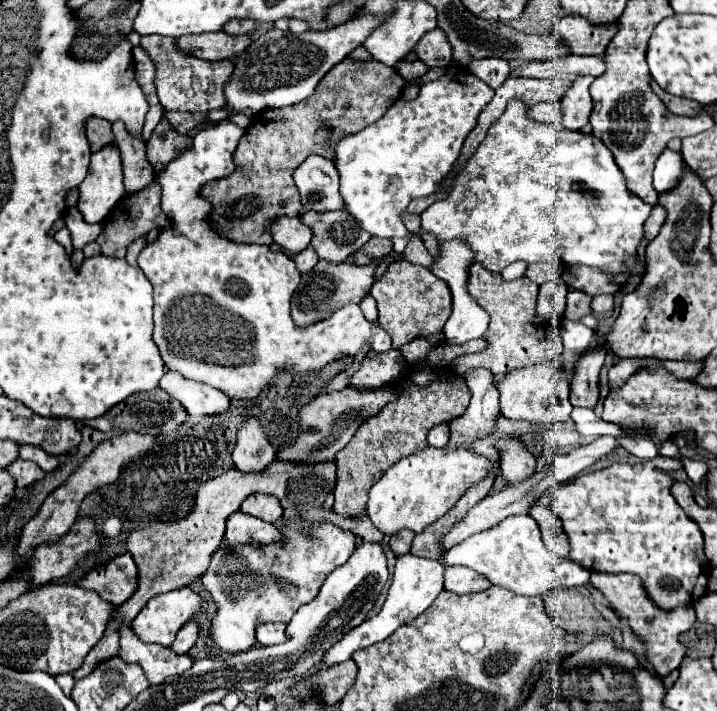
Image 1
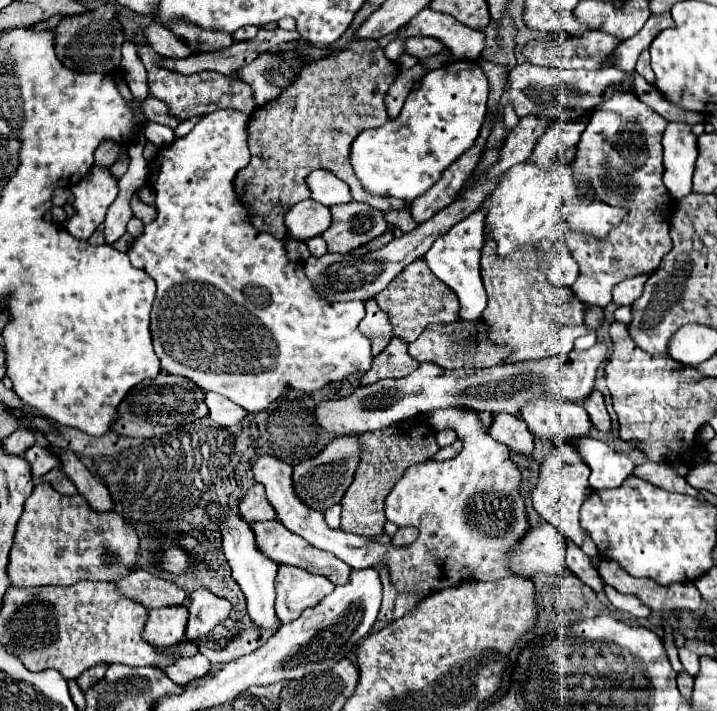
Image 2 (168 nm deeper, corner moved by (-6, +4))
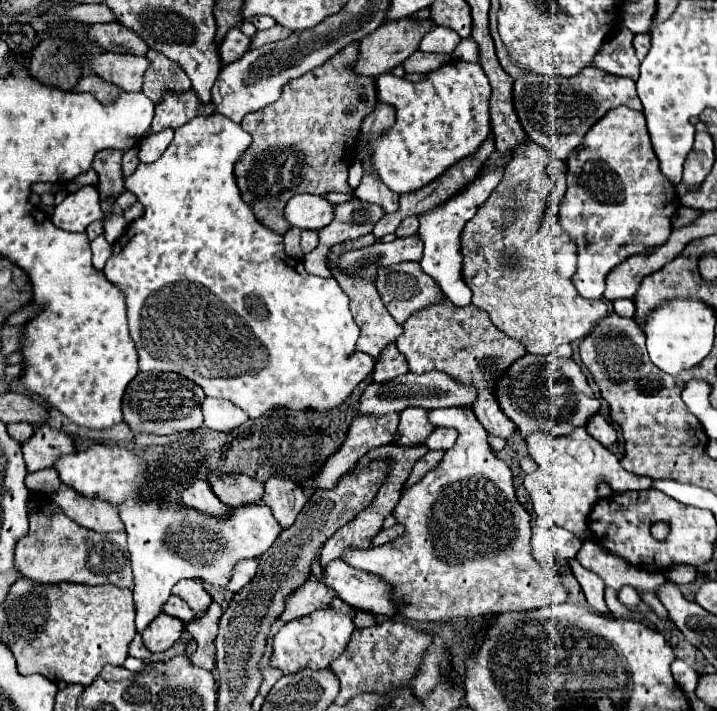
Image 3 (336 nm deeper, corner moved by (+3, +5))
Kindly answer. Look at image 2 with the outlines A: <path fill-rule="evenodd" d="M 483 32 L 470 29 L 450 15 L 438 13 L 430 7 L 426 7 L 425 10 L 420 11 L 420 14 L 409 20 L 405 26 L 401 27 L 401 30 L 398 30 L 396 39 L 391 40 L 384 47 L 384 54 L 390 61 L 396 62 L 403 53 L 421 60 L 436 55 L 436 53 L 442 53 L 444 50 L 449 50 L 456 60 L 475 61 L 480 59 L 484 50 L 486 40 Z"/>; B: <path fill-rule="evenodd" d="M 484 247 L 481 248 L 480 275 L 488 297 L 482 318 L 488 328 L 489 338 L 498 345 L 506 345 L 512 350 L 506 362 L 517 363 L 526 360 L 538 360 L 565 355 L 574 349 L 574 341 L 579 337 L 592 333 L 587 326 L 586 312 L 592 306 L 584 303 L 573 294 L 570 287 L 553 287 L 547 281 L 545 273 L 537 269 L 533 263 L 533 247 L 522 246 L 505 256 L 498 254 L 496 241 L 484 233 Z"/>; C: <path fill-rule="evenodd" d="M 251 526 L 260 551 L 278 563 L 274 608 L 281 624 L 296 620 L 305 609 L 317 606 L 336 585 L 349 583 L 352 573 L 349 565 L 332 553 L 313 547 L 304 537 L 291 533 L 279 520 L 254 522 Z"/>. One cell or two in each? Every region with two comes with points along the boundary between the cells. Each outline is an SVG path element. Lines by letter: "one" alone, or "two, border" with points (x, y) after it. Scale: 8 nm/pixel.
A: two, border (446, 49), (433, 36), (412, 35), (403, 43), (402, 50), (404, 52)
B: one
C: two, border (278, 564), (290, 564), (314, 574), (321, 574), (335, 585)

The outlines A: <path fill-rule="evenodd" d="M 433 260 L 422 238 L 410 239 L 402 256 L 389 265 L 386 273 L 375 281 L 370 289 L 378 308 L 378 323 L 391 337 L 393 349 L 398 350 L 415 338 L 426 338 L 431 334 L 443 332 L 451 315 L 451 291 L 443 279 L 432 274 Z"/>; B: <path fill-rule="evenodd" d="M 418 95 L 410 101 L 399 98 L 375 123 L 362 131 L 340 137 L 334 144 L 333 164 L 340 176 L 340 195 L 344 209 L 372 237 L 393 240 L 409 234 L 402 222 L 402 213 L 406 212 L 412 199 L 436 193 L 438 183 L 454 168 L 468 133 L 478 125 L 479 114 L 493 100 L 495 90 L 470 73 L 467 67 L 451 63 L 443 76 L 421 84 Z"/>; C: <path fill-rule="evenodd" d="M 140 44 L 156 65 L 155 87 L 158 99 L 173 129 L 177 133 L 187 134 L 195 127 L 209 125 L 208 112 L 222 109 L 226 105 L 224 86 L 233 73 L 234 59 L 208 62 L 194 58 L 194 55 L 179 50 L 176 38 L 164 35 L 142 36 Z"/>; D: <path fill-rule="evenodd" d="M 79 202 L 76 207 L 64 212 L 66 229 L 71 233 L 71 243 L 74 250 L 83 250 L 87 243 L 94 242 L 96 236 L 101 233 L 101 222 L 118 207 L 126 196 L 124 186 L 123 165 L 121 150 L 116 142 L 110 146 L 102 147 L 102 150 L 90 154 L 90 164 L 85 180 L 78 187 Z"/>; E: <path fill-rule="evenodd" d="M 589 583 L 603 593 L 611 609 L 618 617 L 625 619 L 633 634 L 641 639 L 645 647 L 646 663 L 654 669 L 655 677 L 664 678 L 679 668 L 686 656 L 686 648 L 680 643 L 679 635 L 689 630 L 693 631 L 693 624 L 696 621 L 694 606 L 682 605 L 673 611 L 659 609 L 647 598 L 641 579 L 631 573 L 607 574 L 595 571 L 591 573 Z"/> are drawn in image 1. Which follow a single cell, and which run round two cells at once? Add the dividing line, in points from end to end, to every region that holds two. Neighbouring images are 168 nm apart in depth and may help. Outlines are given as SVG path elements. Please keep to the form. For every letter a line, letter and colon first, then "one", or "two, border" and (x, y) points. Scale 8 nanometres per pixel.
A: two, border (401, 257), (415, 264), (421, 264), (430, 270)
B: one
C: two, border (165, 112), (177, 110), (193, 113), (204, 112), (207, 114)
D: two, border (76, 206), (88, 223), (100, 224)
E: one

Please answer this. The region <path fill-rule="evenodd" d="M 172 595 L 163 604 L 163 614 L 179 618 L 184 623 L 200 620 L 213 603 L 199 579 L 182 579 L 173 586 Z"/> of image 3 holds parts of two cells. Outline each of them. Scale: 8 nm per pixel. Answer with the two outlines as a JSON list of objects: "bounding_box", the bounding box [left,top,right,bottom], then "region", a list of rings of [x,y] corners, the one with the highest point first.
[{"bounding_box":[172,579,213,620],"region":[[[182,579],[173,586],[172,593],[185,600],[194,614],[194,620],[200,620],[213,603],[208,591],[202,587],[199,579]]]},{"bounding_box":[162,594,194,624],"region":[[[175,594],[168,597],[168,601],[163,604],[162,610],[163,614],[169,614],[169,616],[179,618],[179,620],[182,620],[186,624],[194,620],[194,614],[191,608],[188,607],[185,600],[181,600]]]}]

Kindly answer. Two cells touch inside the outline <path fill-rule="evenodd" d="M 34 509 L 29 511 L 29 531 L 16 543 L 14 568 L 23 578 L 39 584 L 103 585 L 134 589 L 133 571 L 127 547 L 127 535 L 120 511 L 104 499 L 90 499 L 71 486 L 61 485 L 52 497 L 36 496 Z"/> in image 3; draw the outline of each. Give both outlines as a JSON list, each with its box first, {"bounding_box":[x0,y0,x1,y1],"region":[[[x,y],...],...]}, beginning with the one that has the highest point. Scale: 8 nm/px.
[{"bounding_box":[51,485,125,533],"region":[[[61,485],[51,500],[79,526],[100,533],[125,531],[119,509],[104,499],[90,499],[71,486]]]},{"bounding_box":[14,496,134,589],"region":[[[36,496],[34,501],[34,509],[28,514],[28,534],[15,546],[14,568],[21,577],[39,584],[112,584],[134,589],[126,531],[100,533],[89,530],[68,518],[51,497]]]}]

